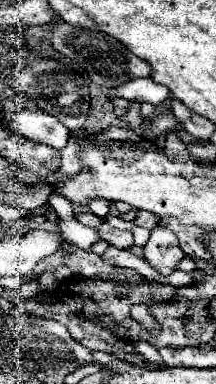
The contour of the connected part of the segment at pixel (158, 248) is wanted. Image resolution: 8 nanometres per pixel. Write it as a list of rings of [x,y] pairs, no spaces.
[[[160,227],[152,229],[148,243],[142,247],[144,259],[162,275],[170,275],[178,269],[180,261],[184,259],[184,251],[174,239],[172,231],[162,231]]]

